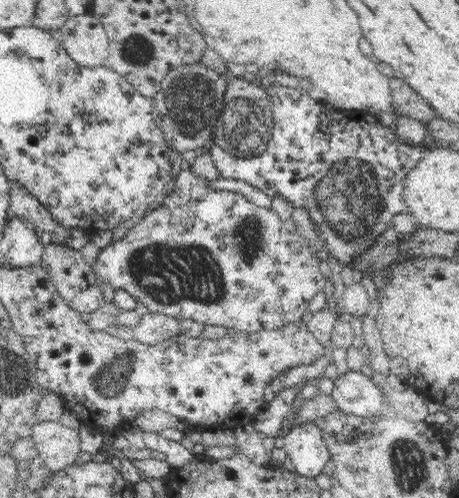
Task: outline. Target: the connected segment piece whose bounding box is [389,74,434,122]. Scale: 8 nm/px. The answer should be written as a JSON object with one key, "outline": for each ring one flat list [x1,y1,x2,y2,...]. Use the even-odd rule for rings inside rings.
{"outline":[[390,74,389,85,394,104,393,112,398,112,400,116,410,117,420,122,434,116,432,108,408,84,404,84,402,80,398,80,398,78,394,78]]}

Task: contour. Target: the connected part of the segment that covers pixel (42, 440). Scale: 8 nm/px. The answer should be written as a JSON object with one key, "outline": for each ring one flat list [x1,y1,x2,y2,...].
{"outline":[[56,422,36,424,32,430,32,440,36,442,40,458,52,470,62,470,70,466,76,460,78,452,81,452,80,431,69,427,64,428]]}

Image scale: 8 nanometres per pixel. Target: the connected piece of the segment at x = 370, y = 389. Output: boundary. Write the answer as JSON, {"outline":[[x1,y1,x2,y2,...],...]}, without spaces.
{"outline":[[350,372,336,378,330,396,336,403,336,409,348,415,365,417,385,410,381,392,372,383,370,375,364,372]]}

